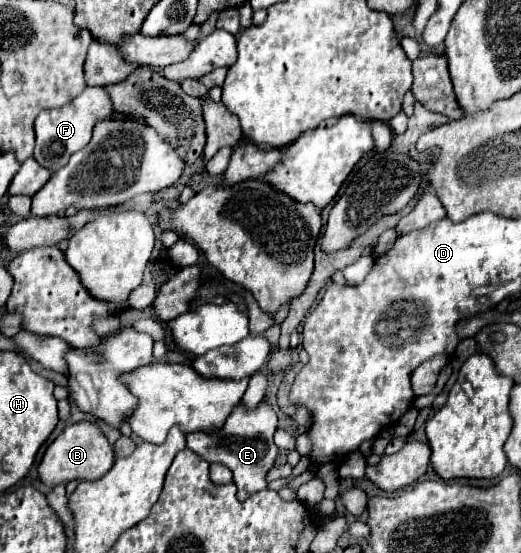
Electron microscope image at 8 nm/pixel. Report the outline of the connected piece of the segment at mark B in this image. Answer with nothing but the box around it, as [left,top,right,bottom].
[39,422,115,486]

